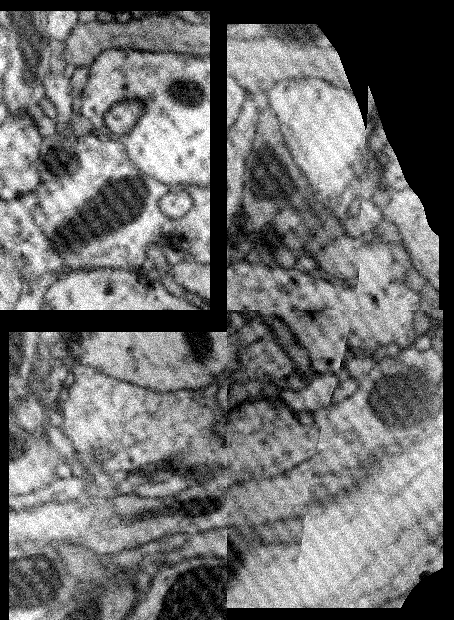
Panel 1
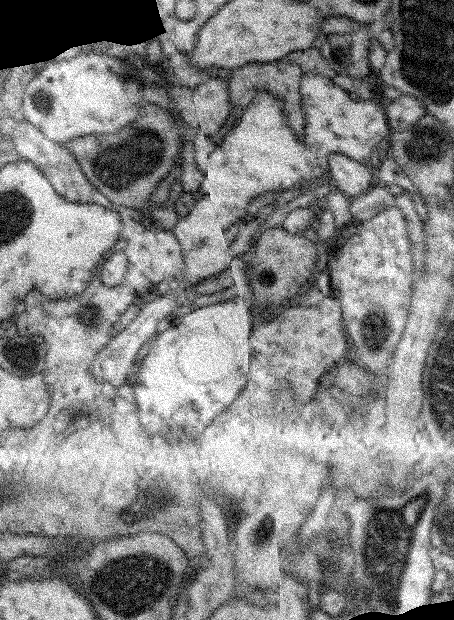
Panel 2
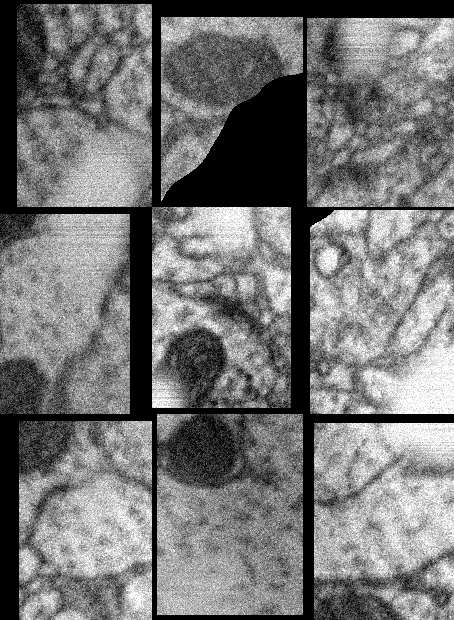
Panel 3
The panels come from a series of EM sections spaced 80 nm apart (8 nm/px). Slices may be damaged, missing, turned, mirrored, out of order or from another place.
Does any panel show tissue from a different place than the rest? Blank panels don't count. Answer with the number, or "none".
3

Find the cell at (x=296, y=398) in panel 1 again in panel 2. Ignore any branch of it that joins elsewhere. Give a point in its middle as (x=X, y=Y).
(x=353, y=180)

